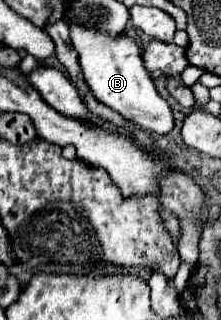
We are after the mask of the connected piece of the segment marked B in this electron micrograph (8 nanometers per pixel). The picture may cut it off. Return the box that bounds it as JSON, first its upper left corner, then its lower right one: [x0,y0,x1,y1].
[68,22,174,136]

